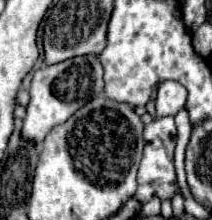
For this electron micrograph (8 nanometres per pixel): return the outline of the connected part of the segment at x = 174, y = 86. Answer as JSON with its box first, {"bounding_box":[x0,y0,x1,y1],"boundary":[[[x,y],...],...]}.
{"bounding_box":[157,81,187,117],"boundary":[[[165,81],[159,85],[157,89],[157,117],[167,117],[167,115],[175,115],[177,111],[181,111],[185,107],[187,101],[187,91],[181,83],[177,81]]]}

